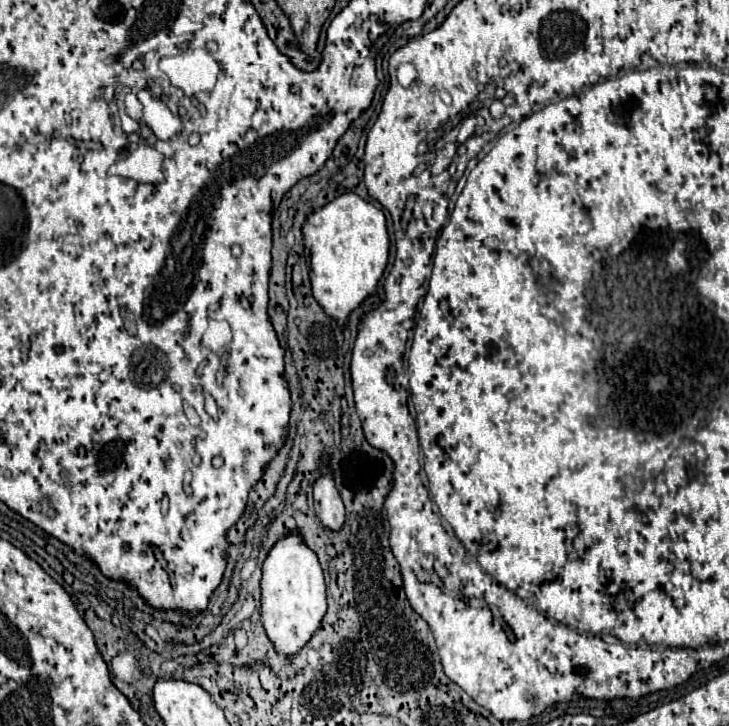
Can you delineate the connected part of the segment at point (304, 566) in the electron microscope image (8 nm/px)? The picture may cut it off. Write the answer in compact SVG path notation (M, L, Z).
M298 535L280 539L262 569L262 625L280 657L292 661L300 649L320 629L326 615L326 585L320 563L312 549L308 549Z

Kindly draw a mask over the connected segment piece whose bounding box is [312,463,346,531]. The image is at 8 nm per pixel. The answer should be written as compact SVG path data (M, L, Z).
M326 463L324 467L324 477L320 477L312 487L314 487L314 507L320 523L330 529L330 531L340 531L342 525L346 523L346 511L344 503L334 487L332 477L328 475Z

